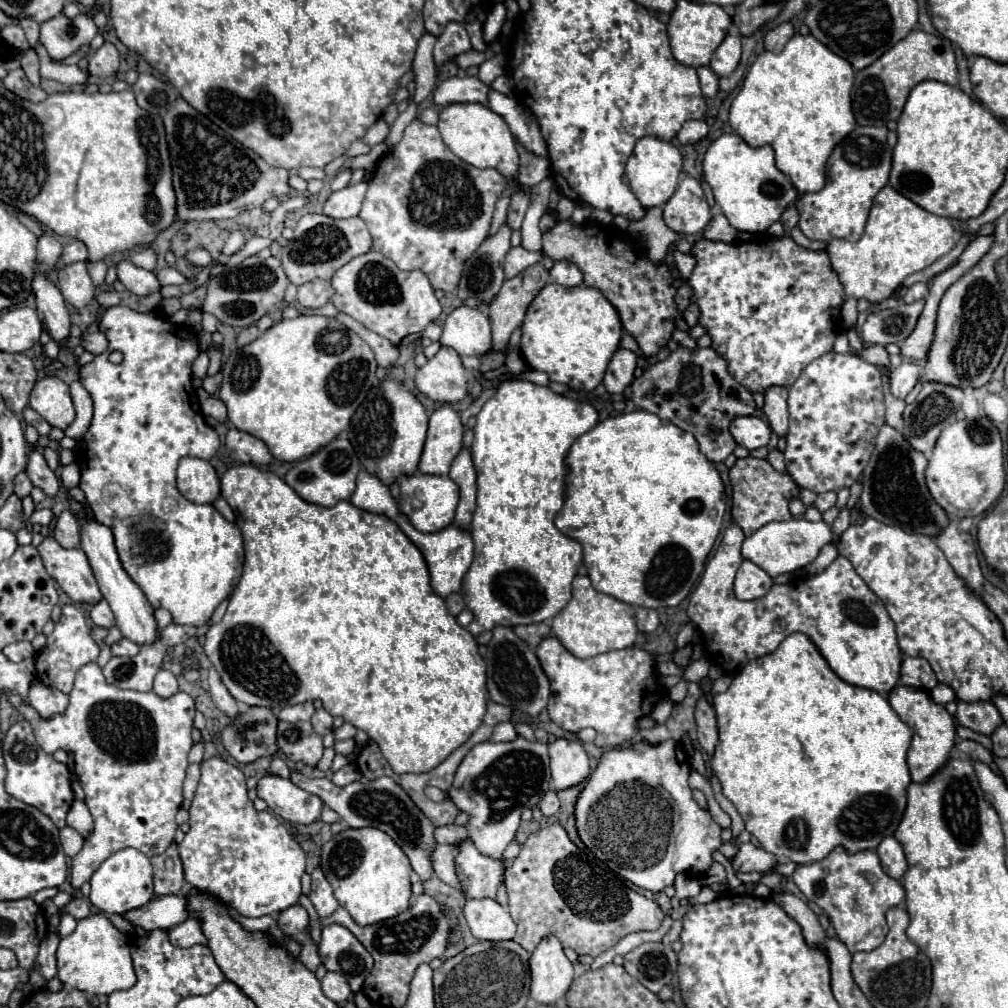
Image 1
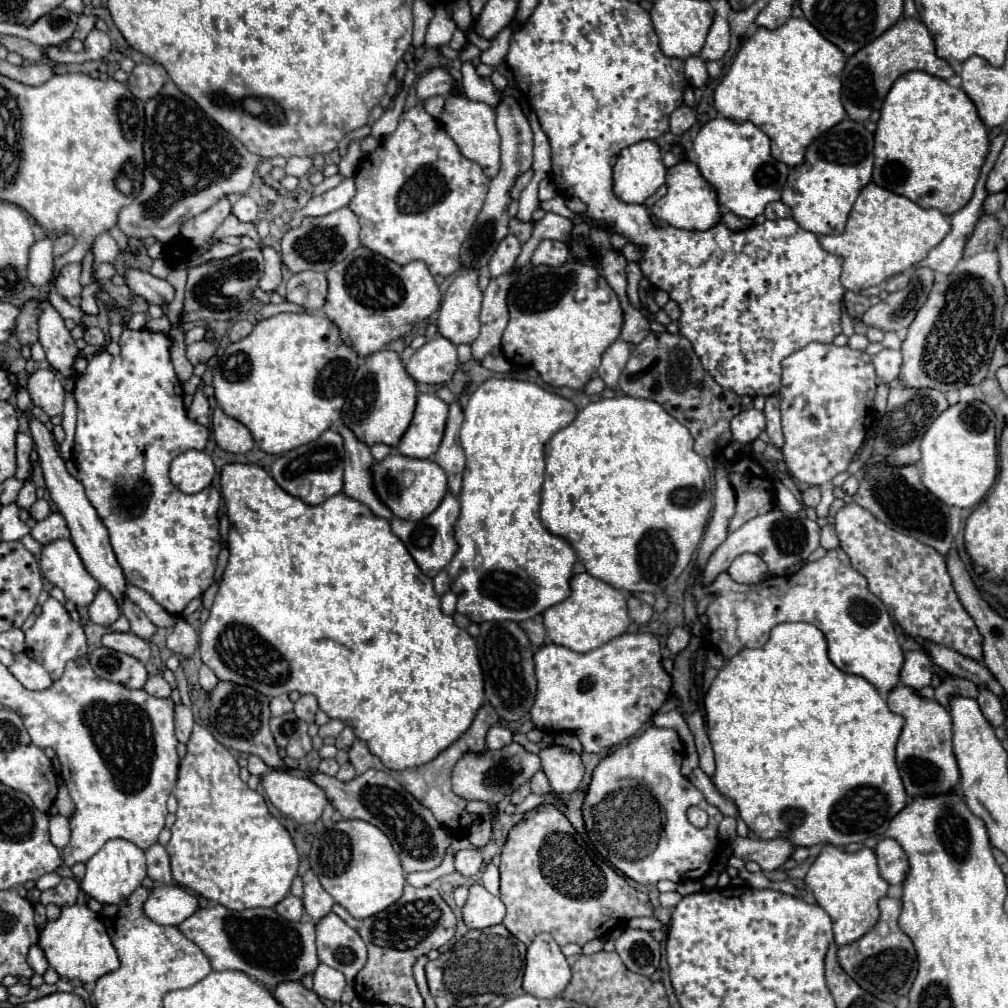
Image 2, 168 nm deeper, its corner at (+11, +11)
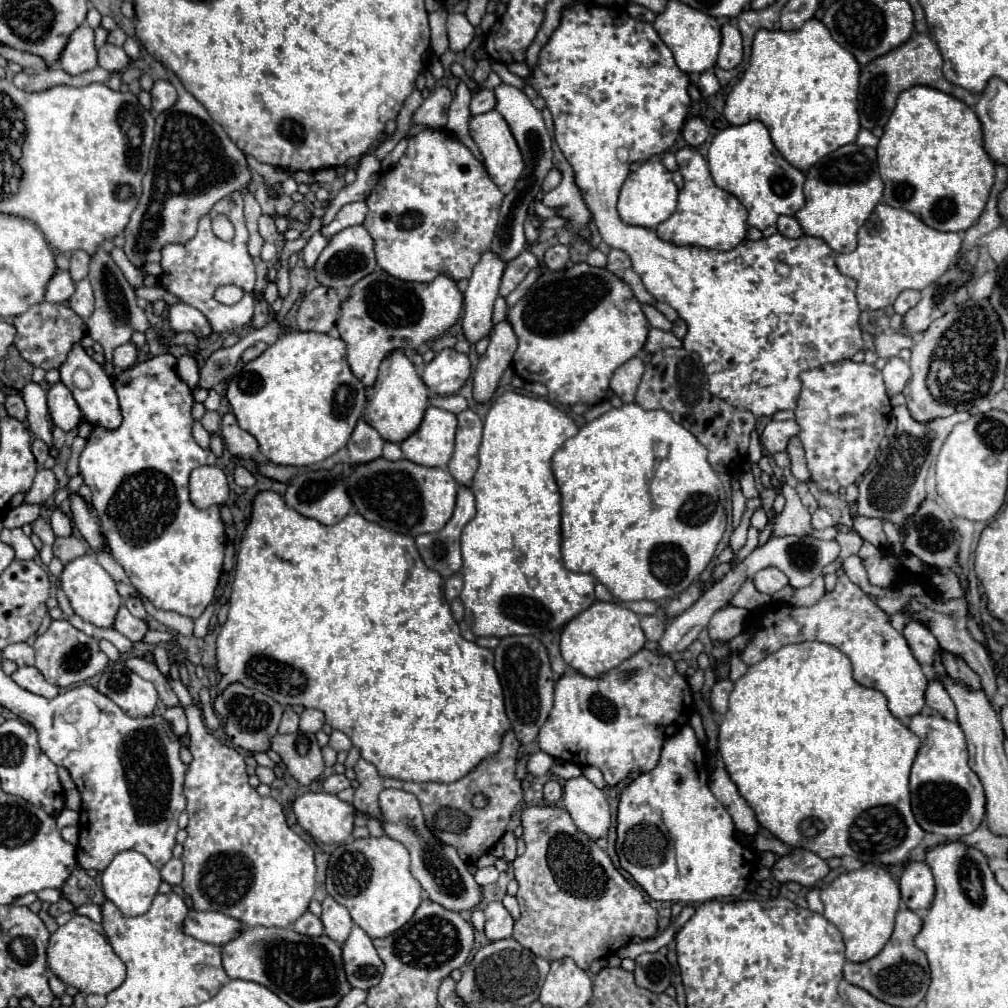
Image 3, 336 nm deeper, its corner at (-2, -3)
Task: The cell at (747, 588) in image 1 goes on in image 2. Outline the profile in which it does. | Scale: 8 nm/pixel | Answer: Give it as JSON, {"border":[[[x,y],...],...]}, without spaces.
{"border":[[[741,554],[729,566],[729,576],[739,584],[757,584],[767,574],[767,564],[757,554]]]}

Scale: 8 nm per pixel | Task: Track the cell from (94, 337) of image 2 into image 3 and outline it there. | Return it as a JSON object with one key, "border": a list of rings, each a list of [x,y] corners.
{"border":[[[132,342],[116,348],[116,352],[114,352],[114,366],[118,370],[132,368],[136,364],[136,360],[138,360],[138,348]]]}

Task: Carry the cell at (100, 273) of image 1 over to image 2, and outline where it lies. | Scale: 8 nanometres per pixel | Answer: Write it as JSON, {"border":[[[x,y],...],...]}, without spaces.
{"border":[[[107,232],[101,234],[101,236],[95,240],[95,244],[93,244],[93,272],[97,270],[99,264],[103,264],[103,262],[113,262],[113,260],[117,258],[117,254],[119,254],[117,242],[115,242]]]}

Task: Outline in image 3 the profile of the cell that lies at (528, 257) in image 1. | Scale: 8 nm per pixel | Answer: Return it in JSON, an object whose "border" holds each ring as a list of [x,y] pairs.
{"border":[[[524,250],[520,256],[516,256],[514,260],[508,262],[506,272],[502,276],[502,284],[500,284],[500,296],[508,296],[524,278],[530,270],[534,270],[538,266],[536,256],[530,250]]]}

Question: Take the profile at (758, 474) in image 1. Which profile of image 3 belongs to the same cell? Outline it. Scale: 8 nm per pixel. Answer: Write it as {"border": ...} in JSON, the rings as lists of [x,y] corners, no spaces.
{"border":[[[750,528],[748,530],[748,542],[746,542],[746,546],[740,552],[736,552],[736,562],[742,562],[756,546],[758,546],[758,530],[756,528]]]}

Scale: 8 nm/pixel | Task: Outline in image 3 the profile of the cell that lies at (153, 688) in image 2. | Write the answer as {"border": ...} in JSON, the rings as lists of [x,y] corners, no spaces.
{"border":[[[168,708],[166,714],[164,714],[164,718],[172,726],[172,732],[176,734],[176,738],[178,740],[184,740],[186,738],[186,730],[188,730],[184,710],[182,708]]]}

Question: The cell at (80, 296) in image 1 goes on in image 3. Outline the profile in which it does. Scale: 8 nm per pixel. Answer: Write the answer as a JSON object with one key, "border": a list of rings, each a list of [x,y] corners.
{"border":[[[84,278],[84,280],[80,280],[80,282],[76,284],[76,292],[74,292],[74,296],[70,298],[70,308],[72,308],[78,316],[82,316],[84,320],[92,314],[92,310],[94,310],[94,294],[92,294],[92,288],[90,288],[88,278]]]}

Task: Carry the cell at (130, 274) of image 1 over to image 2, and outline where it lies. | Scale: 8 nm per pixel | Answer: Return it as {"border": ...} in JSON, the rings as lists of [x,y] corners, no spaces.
{"border":[[[127,268],[125,272],[125,284],[131,288],[133,294],[145,298],[147,302],[151,304],[169,304],[173,300],[173,286],[169,288],[169,282],[163,280],[163,278],[157,278],[145,270],[139,270],[139,268]]]}

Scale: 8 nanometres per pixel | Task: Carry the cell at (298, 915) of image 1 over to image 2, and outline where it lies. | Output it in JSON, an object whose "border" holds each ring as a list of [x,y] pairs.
{"border":[[[289,894],[285,896],[277,906],[275,906],[277,914],[281,914],[281,918],[289,918],[293,922],[299,922],[303,918],[303,902],[301,898]]]}

